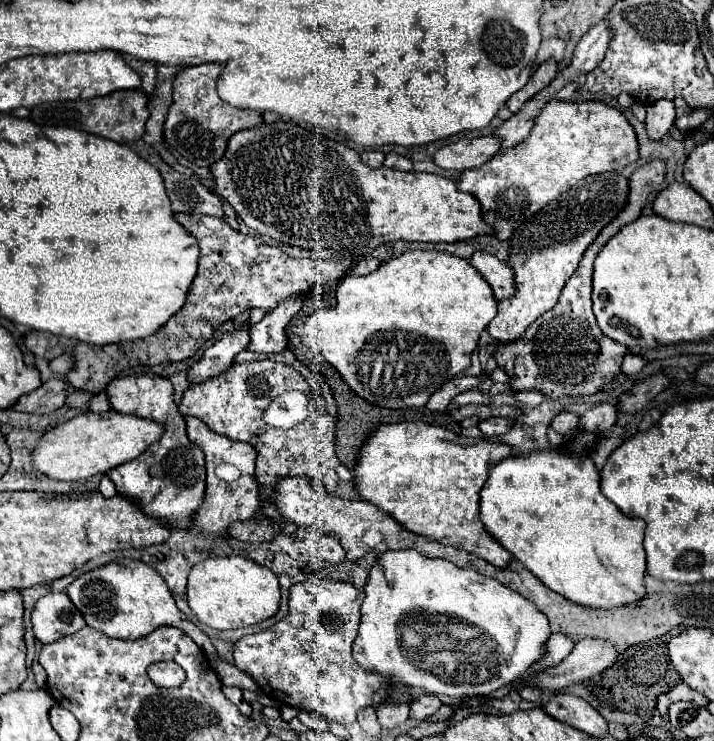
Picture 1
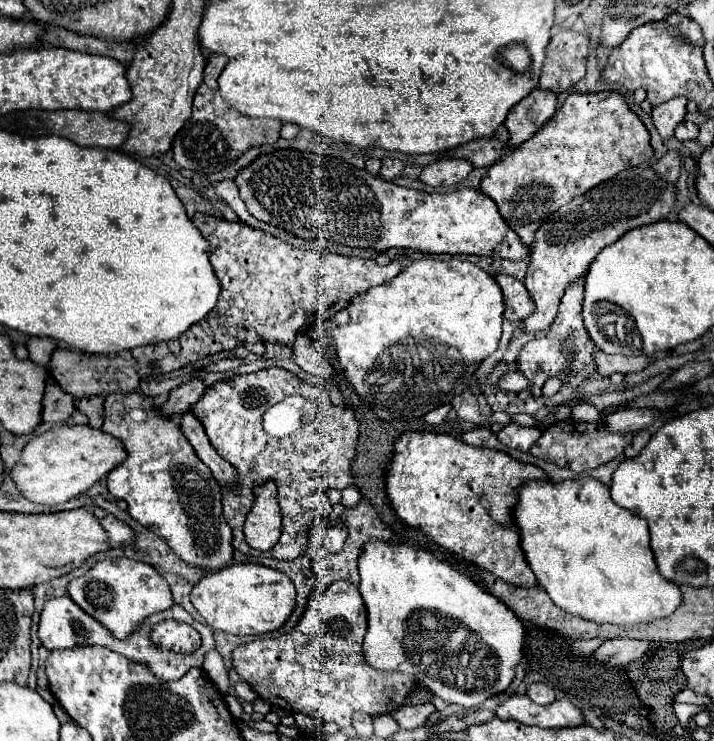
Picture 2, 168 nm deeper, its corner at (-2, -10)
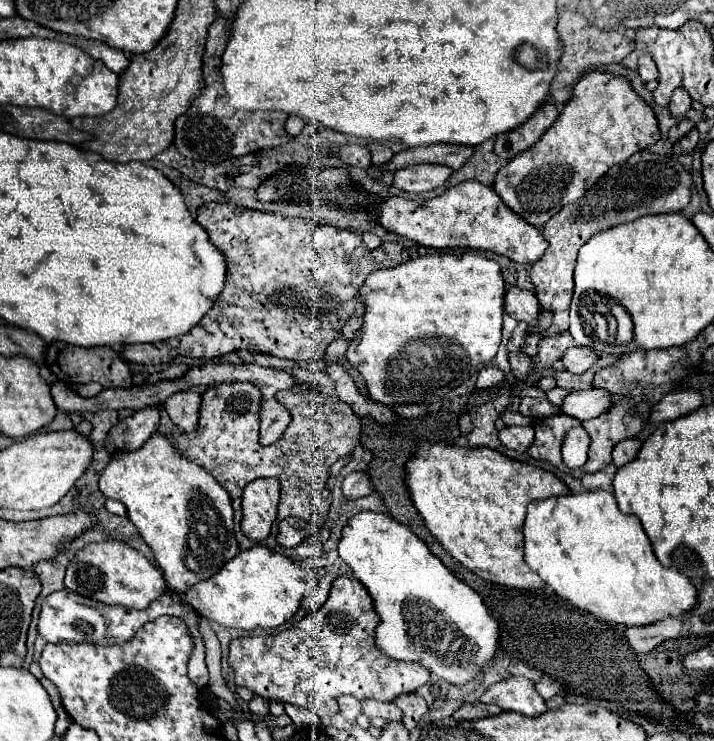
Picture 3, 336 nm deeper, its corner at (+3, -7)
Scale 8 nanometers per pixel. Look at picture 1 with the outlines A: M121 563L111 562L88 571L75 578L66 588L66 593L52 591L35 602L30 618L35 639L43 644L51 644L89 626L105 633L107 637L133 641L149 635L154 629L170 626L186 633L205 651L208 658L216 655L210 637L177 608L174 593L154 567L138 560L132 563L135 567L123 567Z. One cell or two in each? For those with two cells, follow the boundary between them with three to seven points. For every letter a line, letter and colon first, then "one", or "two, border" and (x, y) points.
A: two, border (66, 593), (74, 607), (81, 614), (86, 625)

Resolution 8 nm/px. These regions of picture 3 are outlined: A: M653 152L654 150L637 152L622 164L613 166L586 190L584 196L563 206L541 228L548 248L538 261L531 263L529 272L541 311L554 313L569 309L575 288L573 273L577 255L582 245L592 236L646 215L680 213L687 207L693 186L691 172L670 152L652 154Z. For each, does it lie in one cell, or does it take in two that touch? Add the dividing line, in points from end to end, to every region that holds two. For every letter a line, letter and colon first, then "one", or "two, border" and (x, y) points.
A: one

